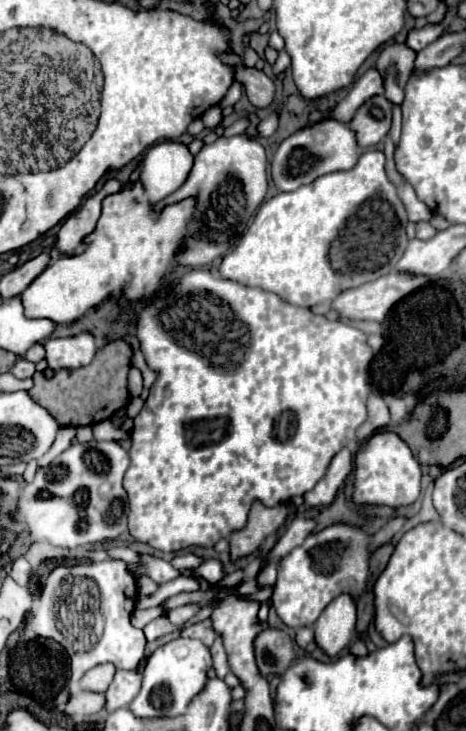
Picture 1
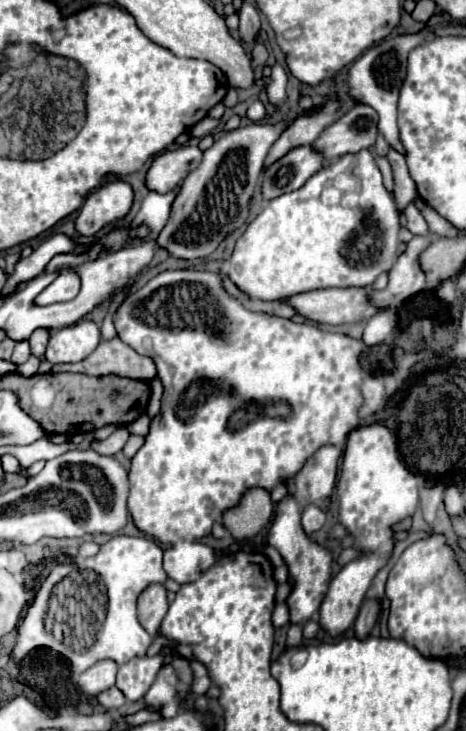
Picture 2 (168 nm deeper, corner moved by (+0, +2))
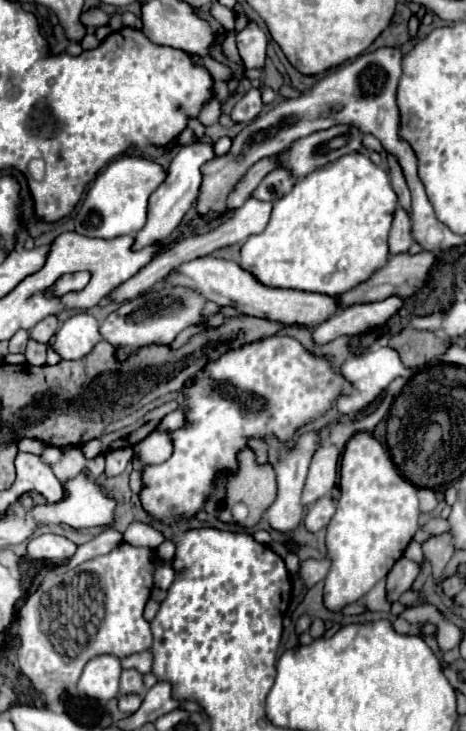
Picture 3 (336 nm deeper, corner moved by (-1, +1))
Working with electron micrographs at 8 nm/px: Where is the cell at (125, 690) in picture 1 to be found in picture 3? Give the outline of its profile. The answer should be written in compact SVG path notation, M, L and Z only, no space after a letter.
M123 669L123 673L121 673L121 685L119 685L119 691L121 691L123 695L127 695L127 693L143 695L143 693L145 693L143 673L139 673L137 669Z

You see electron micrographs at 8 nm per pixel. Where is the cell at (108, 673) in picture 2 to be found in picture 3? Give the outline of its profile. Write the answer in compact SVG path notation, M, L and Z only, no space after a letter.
M115 655L93 657L81 673L77 691L81 695L93 697L93 699L109 701L109 699L117 697L117 693L119 693L121 671L123 671L121 661Z

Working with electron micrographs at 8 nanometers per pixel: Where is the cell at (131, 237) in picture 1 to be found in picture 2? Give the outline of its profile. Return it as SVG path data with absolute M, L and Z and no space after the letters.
M62 270L60 276L36 298L36 304L46 306L46 304L54 304L54 302L66 302L70 298L74 298L74 294L78 294L78 276L72 270Z

